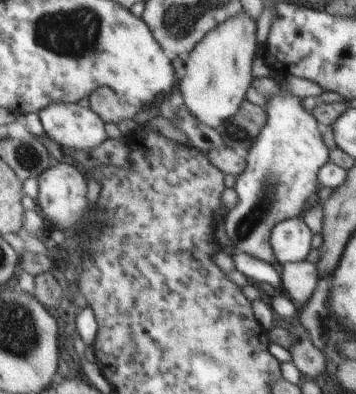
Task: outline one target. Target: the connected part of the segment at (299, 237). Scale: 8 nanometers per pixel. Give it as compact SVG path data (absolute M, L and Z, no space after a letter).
M302 217L276 223L270 235L271 249L275 259L281 265L305 260L311 249L311 237L313 233Z

